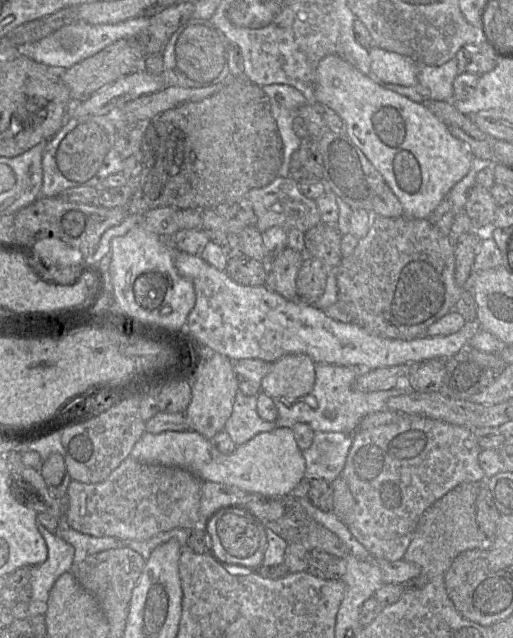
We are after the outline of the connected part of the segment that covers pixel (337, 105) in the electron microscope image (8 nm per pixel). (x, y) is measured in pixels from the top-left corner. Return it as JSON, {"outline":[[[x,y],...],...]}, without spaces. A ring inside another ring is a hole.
{"outline":[[[327,55],[318,63],[315,73],[315,99],[334,110],[344,122],[344,132],[364,153],[400,201],[404,216],[429,218],[451,188],[470,170],[474,156],[467,145],[453,136],[448,127],[424,104],[397,94],[360,72],[337,55]]]}

